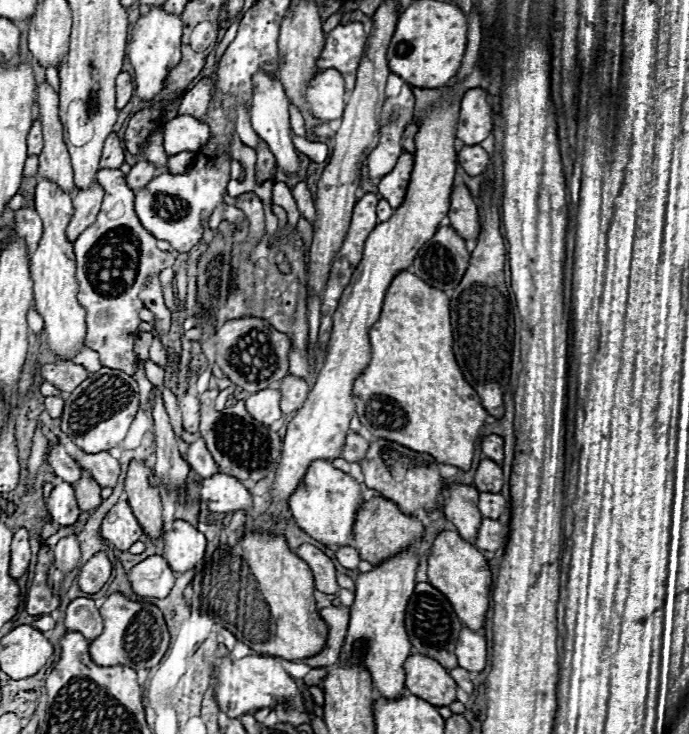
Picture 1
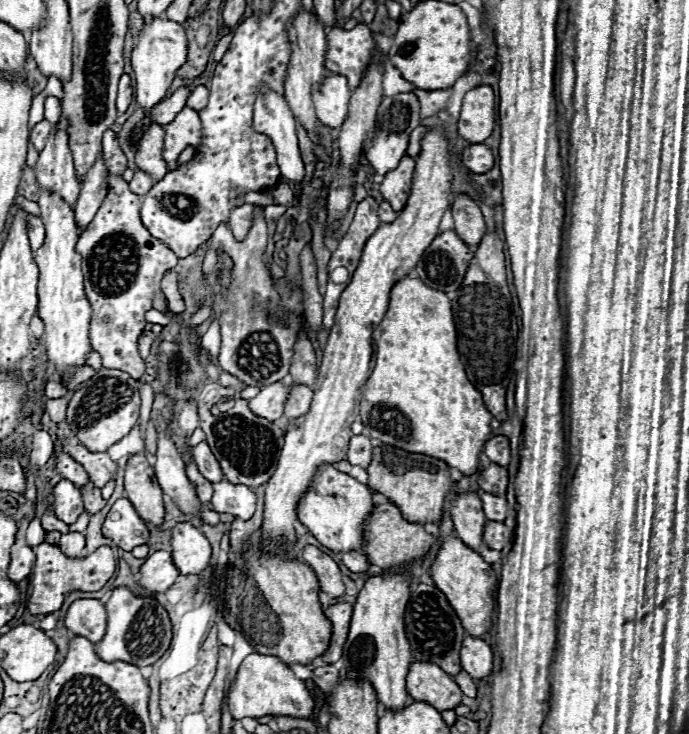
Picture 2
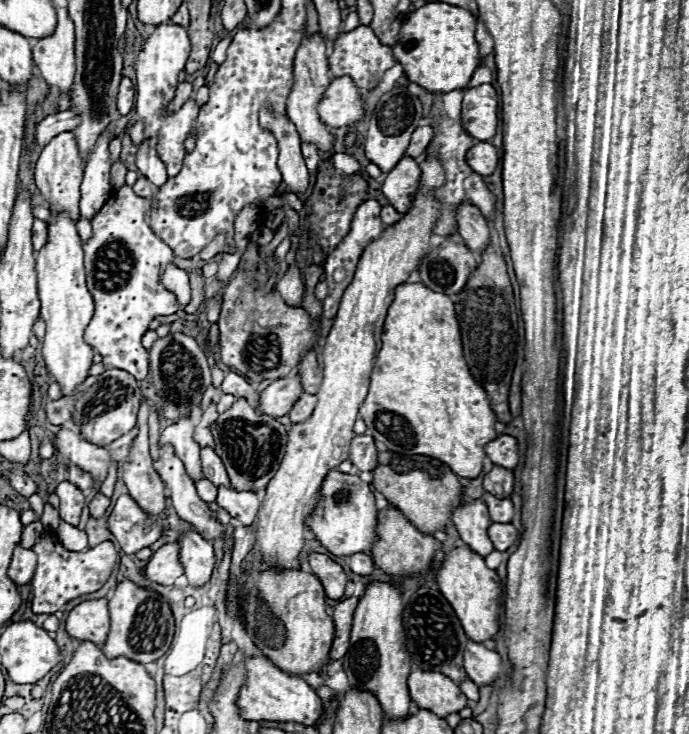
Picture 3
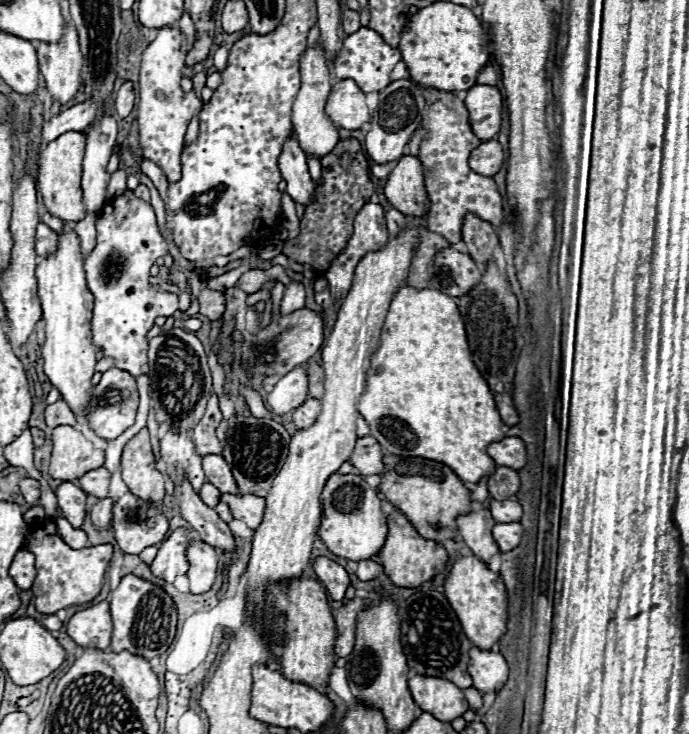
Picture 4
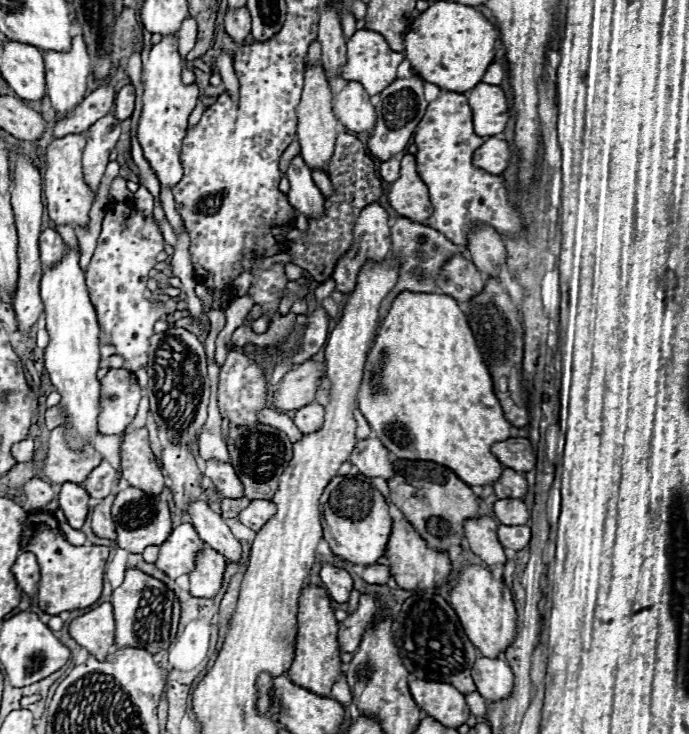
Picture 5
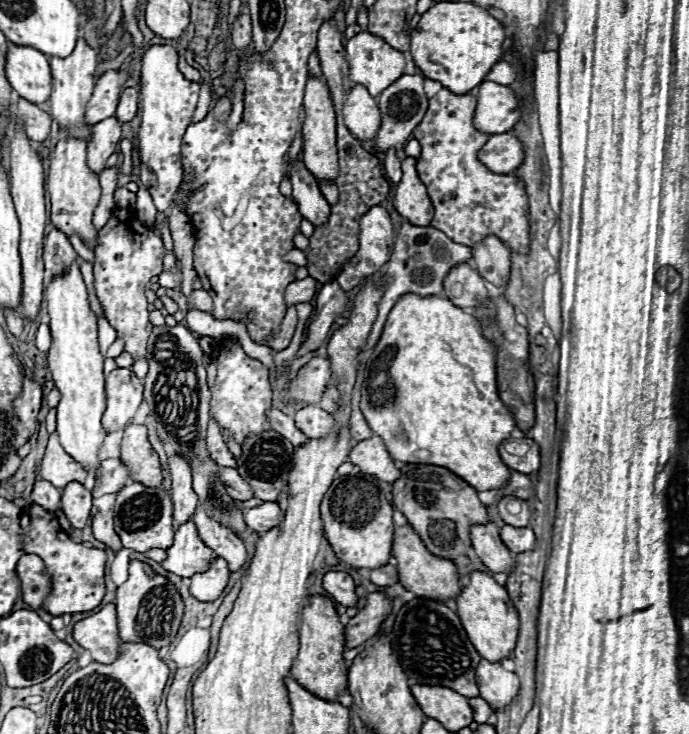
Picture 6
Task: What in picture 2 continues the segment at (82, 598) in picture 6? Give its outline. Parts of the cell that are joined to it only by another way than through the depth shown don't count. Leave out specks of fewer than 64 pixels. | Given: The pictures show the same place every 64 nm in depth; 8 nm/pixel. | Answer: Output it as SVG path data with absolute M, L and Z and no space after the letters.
M42 542L34 546L36 552L36 566L32 572L32 594L28 600L28 610L32 614L50 614L62 608L64 598L70 592L96 592L100 590L116 572L116 558L112 554L110 546L100 546L88 556L70 558L64 552L60 552L58 546Z

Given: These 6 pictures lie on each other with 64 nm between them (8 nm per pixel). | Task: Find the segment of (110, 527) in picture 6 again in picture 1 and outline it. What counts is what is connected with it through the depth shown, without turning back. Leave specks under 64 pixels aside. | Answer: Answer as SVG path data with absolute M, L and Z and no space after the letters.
M84 470L84 478L80 478L80 482L76 484L76 500L78 500L78 506L82 510L96 510L100 504L102 504L102 498L100 498L100 486L92 480L92 476Z

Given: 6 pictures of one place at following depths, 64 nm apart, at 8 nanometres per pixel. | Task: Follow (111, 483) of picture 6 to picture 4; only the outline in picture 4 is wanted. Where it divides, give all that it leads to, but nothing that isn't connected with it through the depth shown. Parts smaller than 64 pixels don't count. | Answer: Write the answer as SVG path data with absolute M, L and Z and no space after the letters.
M104 466L98 470L90 470L82 478L78 478L76 484L90 496L106 498L108 496L108 484L110 484L110 472Z

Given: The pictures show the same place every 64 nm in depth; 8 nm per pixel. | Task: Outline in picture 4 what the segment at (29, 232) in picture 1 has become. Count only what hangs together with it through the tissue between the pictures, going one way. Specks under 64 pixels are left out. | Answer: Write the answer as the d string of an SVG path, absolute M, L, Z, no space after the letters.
M40 222L38 232L36 232L36 254L46 258L52 252L56 252L56 248L58 248L58 234L50 230L44 222Z

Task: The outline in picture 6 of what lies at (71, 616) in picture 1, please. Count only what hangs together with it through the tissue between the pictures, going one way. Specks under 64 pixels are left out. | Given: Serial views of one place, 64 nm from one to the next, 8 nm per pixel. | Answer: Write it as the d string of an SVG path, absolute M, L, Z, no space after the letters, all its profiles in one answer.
M106 604L100 612L74 624L74 640L86 648L100 664L112 664L118 658L120 636L116 606Z

